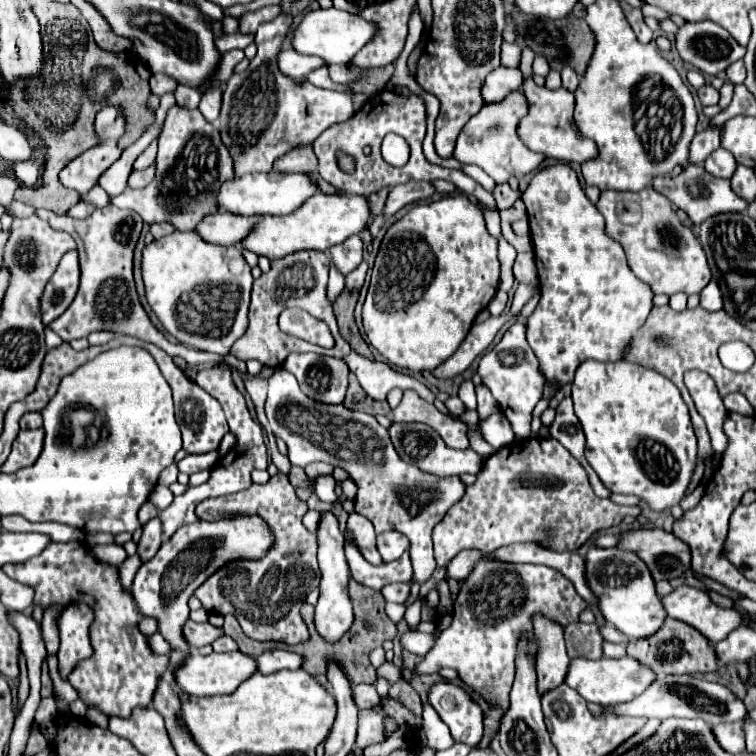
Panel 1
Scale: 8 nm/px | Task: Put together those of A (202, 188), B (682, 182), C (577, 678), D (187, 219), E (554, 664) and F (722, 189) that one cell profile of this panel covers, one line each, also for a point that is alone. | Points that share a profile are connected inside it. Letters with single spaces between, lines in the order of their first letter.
A D
B F
C
E

